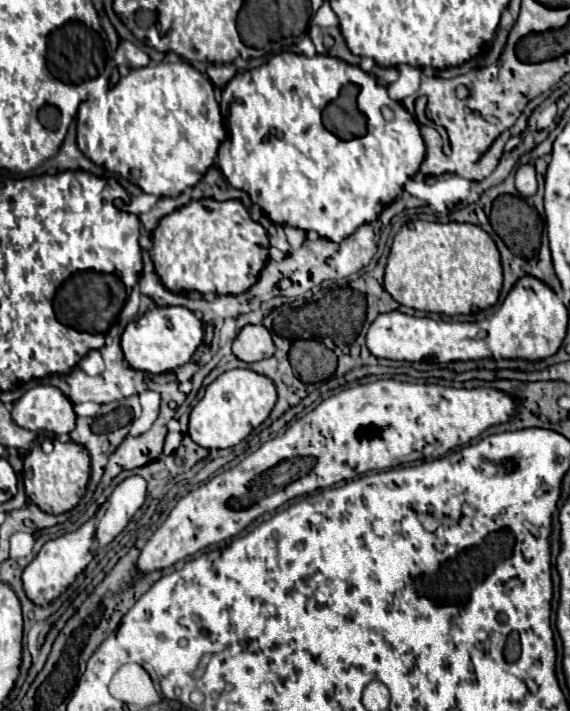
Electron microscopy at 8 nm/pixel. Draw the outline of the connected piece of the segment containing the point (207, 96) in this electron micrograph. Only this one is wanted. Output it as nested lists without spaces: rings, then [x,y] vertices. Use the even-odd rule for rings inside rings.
[[[159,63],[159,65],[147,65],[143,69],[133,69],[129,75],[121,77],[121,81],[113,89],[109,88],[108,81],[91,81],[89,89],[85,87],[81,95],[83,95],[83,101],[77,99],[77,113],[73,117],[77,123],[77,144],[79,149],[95,165],[101,165],[107,171],[129,179],[131,183],[139,185],[145,193],[151,193],[151,195],[157,195],[157,197],[177,197],[187,187],[197,185],[203,179],[205,171],[213,165],[213,159],[217,155],[217,147],[225,139],[225,127],[223,127],[221,113],[219,113],[219,103],[215,101],[215,87],[211,85],[209,77],[201,75],[199,71],[195,71],[189,63]]]

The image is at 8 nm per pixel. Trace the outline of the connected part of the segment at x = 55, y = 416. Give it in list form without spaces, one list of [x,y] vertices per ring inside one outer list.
[[[37,385],[29,389],[13,405],[13,421],[29,431],[49,431],[55,435],[75,429],[75,411],[71,401],[53,385]]]

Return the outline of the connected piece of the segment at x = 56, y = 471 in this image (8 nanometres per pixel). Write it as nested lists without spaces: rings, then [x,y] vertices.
[[[37,437],[33,449],[25,456],[23,467],[23,483],[29,499],[45,513],[67,513],[71,511],[79,499],[85,495],[87,481],[89,481],[89,453],[79,443],[61,443],[49,437]]]

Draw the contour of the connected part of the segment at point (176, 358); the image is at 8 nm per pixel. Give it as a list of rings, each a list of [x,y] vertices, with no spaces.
[[[155,307],[125,327],[125,331],[121,335],[121,349],[133,369],[159,375],[159,373],[167,373],[167,371],[173,371],[181,365],[185,365],[193,357],[193,353],[197,351],[201,341],[203,341],[203,323],[189,309],[185,309],[185,307]]]

